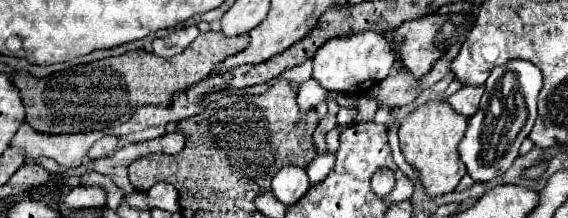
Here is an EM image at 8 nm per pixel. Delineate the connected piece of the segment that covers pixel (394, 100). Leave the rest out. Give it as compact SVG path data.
M464 38L454 44L442 58L438 58L438 62L434 62L430 74L426 74L424 78L414 78L414 74L410 74L408 70L400 70L400 72L392 70L386 80L372 86L372 90L370 90L372 96L376 96L380 104L386 104L392 108L410 104L422 90L434 86L438 80L442 80L446 74L450 74L450 64L458 56L458 50L460 50L463 40Z

